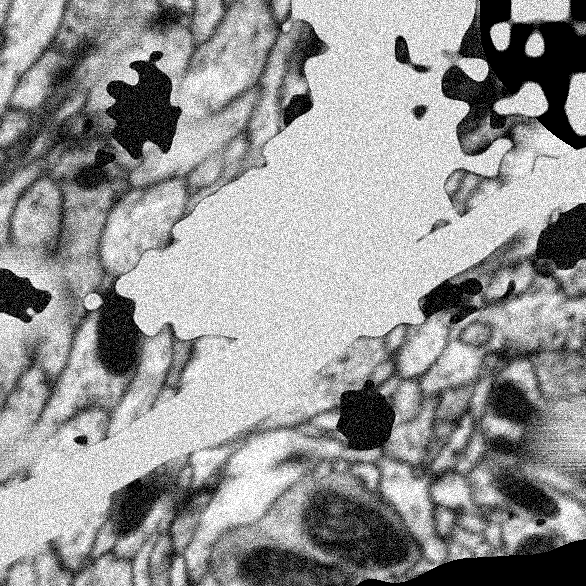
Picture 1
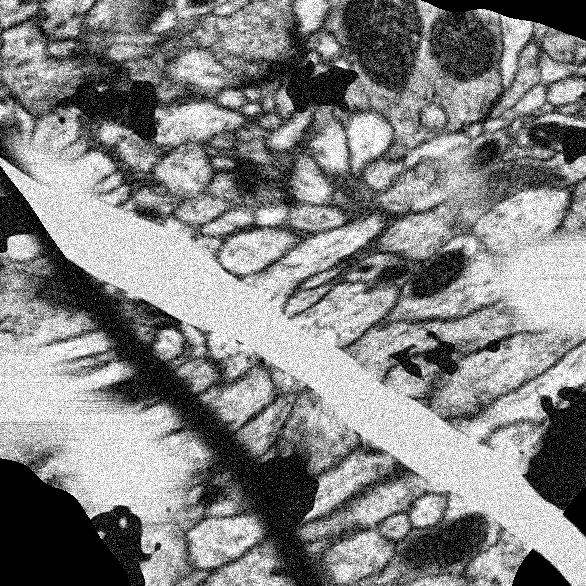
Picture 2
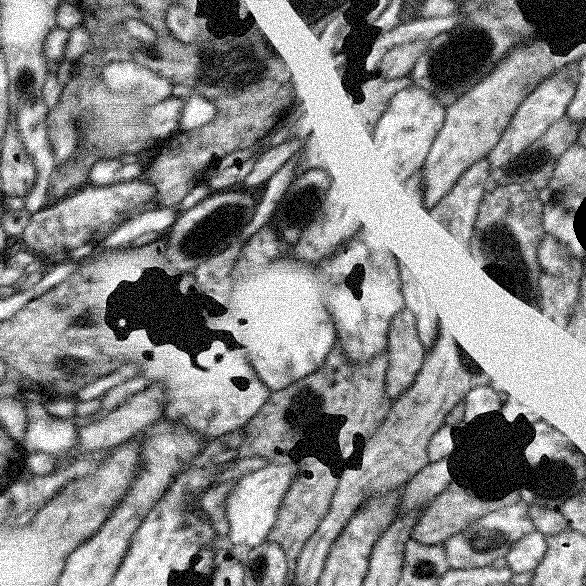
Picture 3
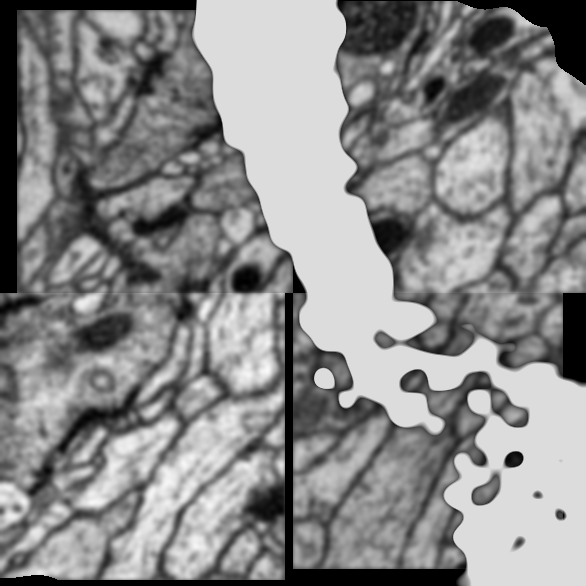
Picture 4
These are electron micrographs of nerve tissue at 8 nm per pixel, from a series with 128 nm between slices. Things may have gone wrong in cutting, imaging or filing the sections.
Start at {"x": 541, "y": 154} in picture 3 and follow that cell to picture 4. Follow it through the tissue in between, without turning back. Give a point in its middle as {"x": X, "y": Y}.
{"x": 573, "y": 230}

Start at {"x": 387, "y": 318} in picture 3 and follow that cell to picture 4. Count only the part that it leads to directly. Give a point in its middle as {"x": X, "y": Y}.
{"x": 452, "y": 251}

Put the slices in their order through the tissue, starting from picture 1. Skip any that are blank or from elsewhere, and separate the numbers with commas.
1, 2, 4, 3

